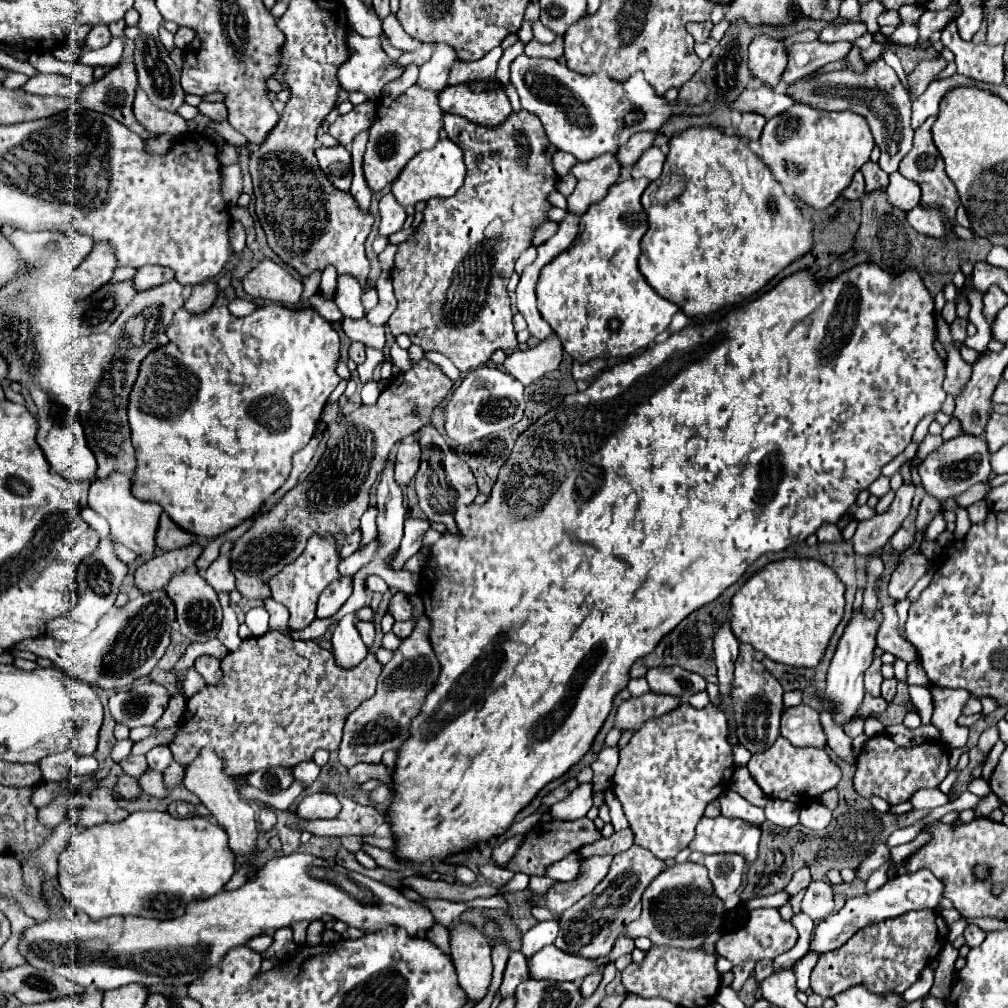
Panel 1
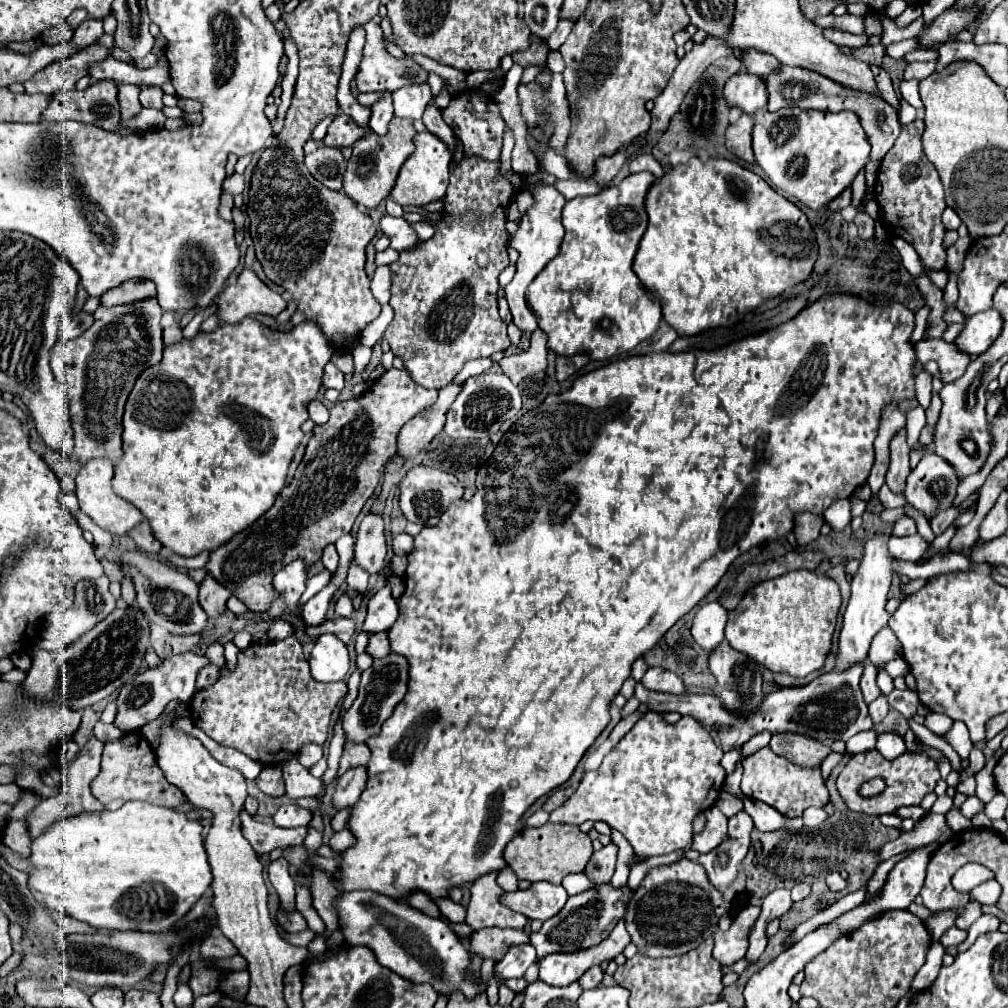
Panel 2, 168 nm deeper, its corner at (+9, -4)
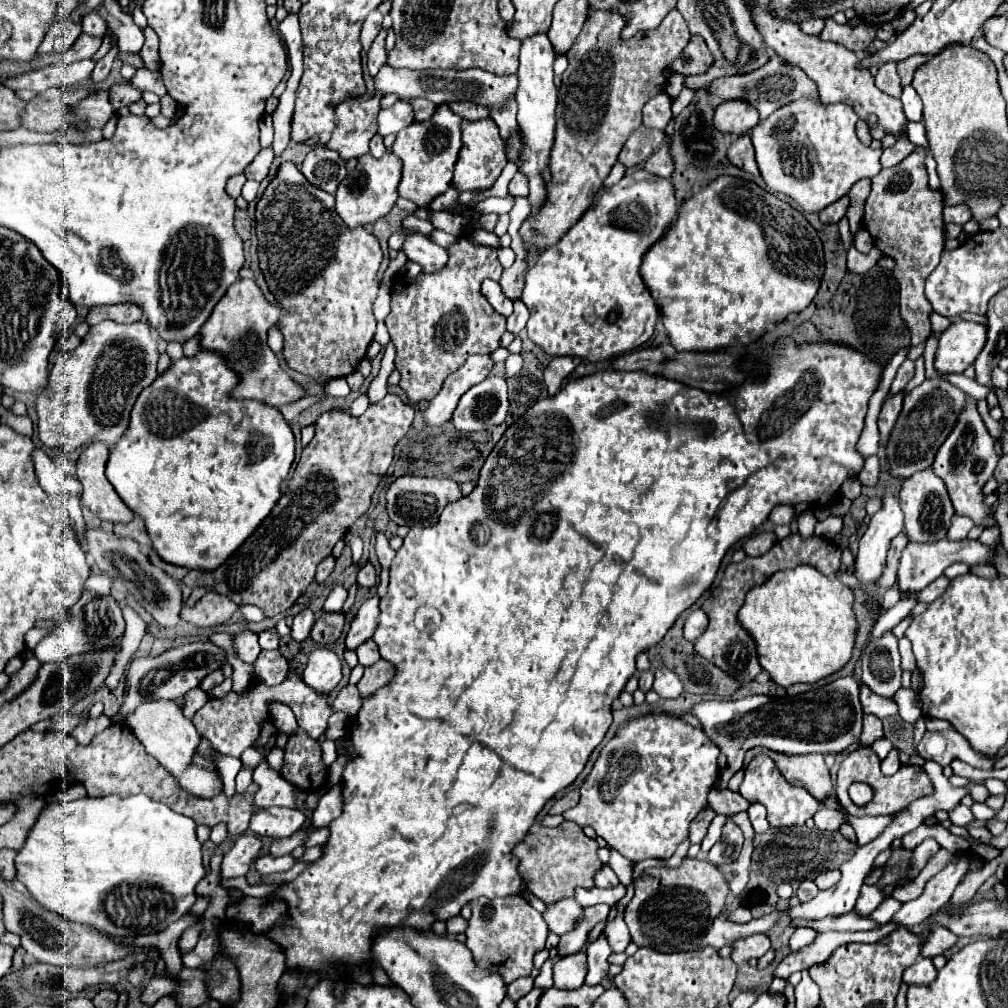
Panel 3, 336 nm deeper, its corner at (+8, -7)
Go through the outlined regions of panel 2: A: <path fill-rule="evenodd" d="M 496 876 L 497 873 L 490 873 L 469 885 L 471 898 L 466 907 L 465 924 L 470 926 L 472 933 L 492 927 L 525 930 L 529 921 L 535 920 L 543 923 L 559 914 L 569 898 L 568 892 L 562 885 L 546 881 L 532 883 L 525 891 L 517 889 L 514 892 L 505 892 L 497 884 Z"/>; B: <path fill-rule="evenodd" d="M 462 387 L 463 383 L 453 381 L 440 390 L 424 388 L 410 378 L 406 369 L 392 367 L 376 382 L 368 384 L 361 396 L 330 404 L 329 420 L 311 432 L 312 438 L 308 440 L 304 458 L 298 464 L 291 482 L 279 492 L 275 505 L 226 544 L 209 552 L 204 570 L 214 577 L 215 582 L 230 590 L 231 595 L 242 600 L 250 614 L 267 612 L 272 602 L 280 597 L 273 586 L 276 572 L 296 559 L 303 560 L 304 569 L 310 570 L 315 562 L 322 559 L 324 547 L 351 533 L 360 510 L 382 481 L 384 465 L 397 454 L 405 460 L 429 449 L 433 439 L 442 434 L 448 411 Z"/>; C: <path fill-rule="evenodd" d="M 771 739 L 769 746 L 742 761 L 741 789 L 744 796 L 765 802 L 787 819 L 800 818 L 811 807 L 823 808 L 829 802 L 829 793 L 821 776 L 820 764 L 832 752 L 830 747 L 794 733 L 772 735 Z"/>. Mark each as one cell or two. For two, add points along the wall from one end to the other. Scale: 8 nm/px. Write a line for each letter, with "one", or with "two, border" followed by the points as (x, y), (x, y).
A: two, border (505, 892), (500, 899), (511, 909), (522, 913), (529, 920)
B: two, border (438, 390), (435, 400), (428, 407), (418, 412), (398, 432), (396, 439), (398, 453)
C: two, border (769, 746), (777, 755), (788, 759), (802, 768), (819, 767)

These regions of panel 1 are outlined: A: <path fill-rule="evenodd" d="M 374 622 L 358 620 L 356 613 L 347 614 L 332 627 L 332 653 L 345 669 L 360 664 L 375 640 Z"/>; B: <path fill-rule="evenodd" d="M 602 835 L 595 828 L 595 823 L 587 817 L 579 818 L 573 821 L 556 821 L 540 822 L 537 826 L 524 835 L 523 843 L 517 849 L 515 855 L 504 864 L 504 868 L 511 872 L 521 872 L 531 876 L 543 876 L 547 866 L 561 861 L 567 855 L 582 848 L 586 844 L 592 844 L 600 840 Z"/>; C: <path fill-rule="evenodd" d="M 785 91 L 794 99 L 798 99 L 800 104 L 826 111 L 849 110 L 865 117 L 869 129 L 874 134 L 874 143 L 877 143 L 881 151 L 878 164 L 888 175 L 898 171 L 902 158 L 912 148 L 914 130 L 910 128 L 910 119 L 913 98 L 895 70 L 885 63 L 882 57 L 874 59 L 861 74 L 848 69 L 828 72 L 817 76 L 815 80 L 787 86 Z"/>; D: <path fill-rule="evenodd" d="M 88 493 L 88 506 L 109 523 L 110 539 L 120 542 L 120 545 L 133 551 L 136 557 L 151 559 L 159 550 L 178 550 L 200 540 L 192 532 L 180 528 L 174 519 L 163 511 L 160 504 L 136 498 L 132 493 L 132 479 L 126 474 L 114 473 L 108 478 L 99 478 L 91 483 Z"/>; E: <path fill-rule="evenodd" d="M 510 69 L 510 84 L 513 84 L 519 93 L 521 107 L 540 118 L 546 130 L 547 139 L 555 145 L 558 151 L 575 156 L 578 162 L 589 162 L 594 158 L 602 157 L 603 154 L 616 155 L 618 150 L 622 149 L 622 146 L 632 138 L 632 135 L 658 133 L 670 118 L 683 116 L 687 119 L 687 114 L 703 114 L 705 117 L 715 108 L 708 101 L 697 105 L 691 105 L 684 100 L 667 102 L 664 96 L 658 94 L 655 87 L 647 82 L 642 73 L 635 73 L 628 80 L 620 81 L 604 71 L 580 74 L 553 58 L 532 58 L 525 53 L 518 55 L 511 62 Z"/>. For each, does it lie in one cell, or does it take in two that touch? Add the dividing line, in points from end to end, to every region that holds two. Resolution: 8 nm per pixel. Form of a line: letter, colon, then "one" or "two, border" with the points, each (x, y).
A: two, border (358, 620), (356, 622), (358, 633), (362, 642), (367, 647)
B: one
C: one
D: two, border (164, 511), (159, 516), (155, 537), (155, 543), (159, 549)
E: one

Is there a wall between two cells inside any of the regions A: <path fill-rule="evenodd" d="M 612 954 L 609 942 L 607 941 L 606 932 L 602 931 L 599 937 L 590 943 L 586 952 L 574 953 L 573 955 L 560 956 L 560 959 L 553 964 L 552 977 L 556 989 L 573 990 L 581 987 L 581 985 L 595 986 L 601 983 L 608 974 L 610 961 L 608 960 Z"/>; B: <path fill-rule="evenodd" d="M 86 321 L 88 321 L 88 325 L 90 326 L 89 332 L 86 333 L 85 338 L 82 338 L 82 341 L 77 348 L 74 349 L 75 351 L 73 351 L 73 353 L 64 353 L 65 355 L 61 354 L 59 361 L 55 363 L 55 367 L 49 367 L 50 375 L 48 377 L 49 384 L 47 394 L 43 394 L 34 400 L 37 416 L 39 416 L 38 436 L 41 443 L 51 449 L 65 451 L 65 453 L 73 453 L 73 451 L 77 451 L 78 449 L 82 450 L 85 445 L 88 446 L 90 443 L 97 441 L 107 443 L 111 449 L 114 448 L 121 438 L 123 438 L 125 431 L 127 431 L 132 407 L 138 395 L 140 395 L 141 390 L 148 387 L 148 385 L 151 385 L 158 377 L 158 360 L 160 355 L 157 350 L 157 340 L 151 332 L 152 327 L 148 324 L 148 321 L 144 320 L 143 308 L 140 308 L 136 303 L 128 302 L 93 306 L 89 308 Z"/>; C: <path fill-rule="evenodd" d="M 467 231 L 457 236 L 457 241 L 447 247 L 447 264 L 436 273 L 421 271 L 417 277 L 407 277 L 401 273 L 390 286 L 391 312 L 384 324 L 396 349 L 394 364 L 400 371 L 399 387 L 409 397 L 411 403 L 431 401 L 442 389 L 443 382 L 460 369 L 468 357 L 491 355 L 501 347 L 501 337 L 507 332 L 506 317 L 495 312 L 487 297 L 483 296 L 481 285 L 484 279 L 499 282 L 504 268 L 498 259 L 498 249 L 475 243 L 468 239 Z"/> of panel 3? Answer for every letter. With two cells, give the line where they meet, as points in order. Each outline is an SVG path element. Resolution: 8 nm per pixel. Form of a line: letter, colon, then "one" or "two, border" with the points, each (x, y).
A: two, border (586, 952), (587, 971), (584, 977), (585, 983)
B: two, border (143, 320), (120, 323), (115, 320), (104, 319), (90, 326)
C: one

